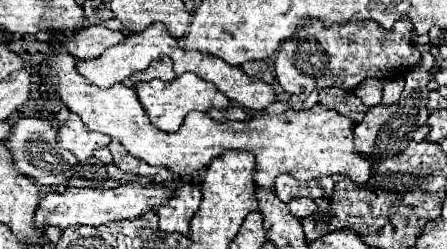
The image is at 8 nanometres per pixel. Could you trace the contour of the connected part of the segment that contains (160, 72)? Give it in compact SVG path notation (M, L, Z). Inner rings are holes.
M161 56L157 62L153 62L149 68L141 70L141 72L135 72L131 78L127 78L127 84L135 86L137 82L145 82L145 80L151 80L151 78L163 78L167 82L171 82L175 78L175 72L173 72L173 63L168 56Z

